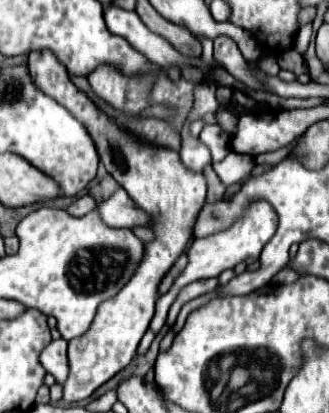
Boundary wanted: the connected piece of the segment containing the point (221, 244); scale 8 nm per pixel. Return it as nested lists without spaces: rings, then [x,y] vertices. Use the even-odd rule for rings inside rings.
[[[253,201],[249,205],[249,209],[243,213],[243,217],[233,223],[233,227],[229,227],[227,231],[221,231],[217,235],[209,235],[205,239],[195,239],[193,245],[187,249],[187,257],[189,257],[189,263],[185,267],[185,271],[181,271],[181,275],[173,281],[171,289],[161,295],[157,299],[157,305],[155,305],[155,315],[151,319],[151,329],[157,333],[163,325],[165,325],[165,319],[167,319],[167,311],[169,307],[173,305],[175,297],[179,295],[179,291],[193,283],[193,281],[199,281],[199,279],[209,279],[209,277],[219,277],[221,271],[225,269],[233,269],[237,263],[245,261],[247,257],[259,257],[261,249],[265,247],[265,243],[275,235],[277,231],[277,213],[275,209],[267,203],[267,201]]]

